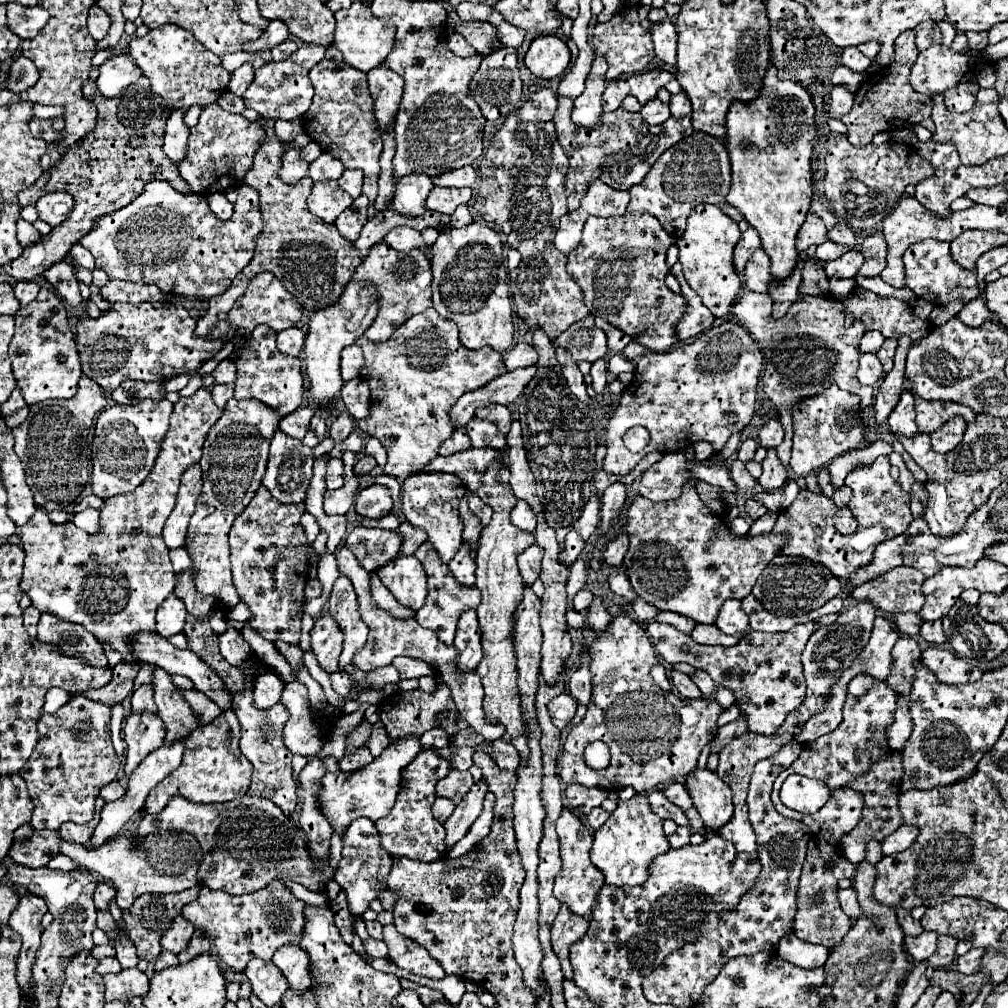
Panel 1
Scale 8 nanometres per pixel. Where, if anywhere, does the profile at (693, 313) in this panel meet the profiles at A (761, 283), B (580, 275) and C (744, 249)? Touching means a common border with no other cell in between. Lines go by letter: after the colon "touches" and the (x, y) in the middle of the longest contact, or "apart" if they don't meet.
A: apart
B: touches (681, 317)
C: apart

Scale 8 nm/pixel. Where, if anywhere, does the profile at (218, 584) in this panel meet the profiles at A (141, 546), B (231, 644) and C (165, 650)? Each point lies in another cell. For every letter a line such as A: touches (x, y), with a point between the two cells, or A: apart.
A: touches (207, 434)
B: apart
C: apart

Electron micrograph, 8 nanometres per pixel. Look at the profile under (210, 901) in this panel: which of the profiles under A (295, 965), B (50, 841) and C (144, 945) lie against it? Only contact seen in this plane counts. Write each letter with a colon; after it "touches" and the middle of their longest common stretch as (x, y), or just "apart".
A: touches (281, 947)
B: apart
C: touches (192, 901)

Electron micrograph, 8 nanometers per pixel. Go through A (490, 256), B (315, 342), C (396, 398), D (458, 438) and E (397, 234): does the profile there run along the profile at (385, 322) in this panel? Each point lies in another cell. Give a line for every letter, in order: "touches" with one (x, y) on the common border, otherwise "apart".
A: touches (431, 283)
B: touches (377, 300)
C: touches (396, 329)
D: apart
E: touches (399, 250)

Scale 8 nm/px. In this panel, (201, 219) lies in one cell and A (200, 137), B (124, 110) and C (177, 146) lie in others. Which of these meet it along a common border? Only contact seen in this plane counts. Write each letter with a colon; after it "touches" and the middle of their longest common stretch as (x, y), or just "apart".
A: touches (198, 193)
B: touches (133, 200)
C: apart

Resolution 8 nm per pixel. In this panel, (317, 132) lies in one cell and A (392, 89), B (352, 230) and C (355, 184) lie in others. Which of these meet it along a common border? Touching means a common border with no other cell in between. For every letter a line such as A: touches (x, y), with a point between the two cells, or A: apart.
A: touches (372, 105)
B: touches (367, 206)
C: touches (363, 176)

